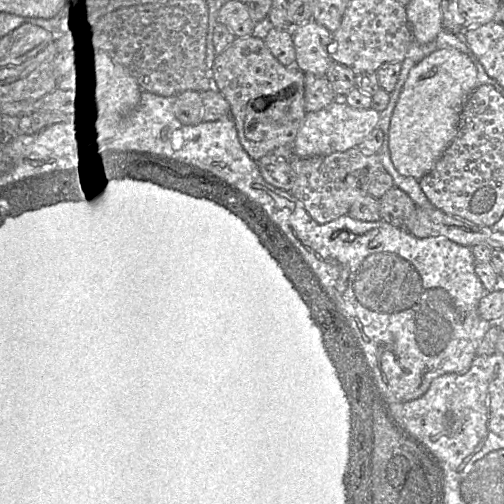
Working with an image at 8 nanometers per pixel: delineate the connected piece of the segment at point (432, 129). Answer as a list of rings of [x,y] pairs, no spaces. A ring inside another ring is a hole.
[[[452,47],[432,52],[411,68],[388,132],[390,158],[401,175],[419,180],[433,169],[455,137],[462,109],[477,86],[477,72],[469,56]]]

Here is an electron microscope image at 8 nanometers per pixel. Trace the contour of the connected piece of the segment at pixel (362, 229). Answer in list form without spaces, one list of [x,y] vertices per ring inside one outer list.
[[[142,91],[137,107],[124,117],[124,139],[115,139],[115,145],[121,147],[121,151],[149,151],[189,163],[223,178],[260,203],[300,250],[351,323],[389,403],[418,399],[427,392],[435,378],[450,373],[465,374],[470,369],[479,344],[494,324],[482,319],[478,313],[479,302],[487,291],[475,273],[476,261],[470,247],[444,236],[418,238],[405,228],[382,219],[361,221],[343,215],[320,224],[291,192],[277,188],[263,178],[258,164],[240,143],[236,125],[230,116],[185,125],[174,114],[173,101],[174,97]]]

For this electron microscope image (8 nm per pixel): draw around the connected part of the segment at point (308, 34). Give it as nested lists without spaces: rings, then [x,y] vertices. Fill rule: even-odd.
[[[309,20],[291,29],[295,48],[295,66],[303,73],[324,77],[332,59],[328,53],[332,33]]]

